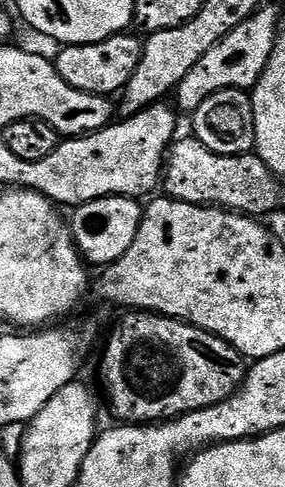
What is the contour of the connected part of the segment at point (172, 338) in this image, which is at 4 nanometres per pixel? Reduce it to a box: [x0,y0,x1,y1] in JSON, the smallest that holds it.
[100,312,248,424]

